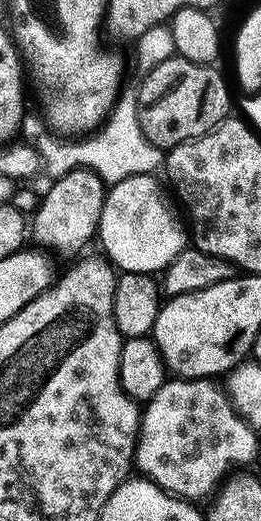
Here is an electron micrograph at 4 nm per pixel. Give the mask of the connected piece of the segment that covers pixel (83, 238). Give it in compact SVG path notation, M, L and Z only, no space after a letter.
M76 168L65 177L57 179L44 196L40 209L36 212L36 220L31 221L30 236L33 241L37 240L41 249L49 253L65 252L72 256L80 252L88 243L97 239L102 222L102 210L104 199L108 197L109 189L98 174L88 168Z

